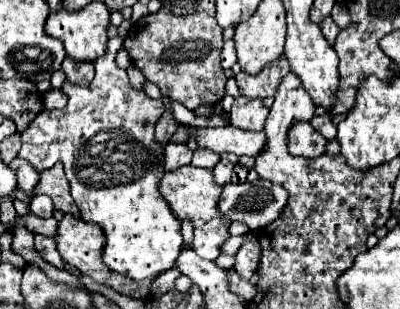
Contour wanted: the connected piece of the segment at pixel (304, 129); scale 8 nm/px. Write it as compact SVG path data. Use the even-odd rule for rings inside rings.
M297 122L289 134L289 154L303 158L317 158L325 154L327 140L313 130L309 122Z

